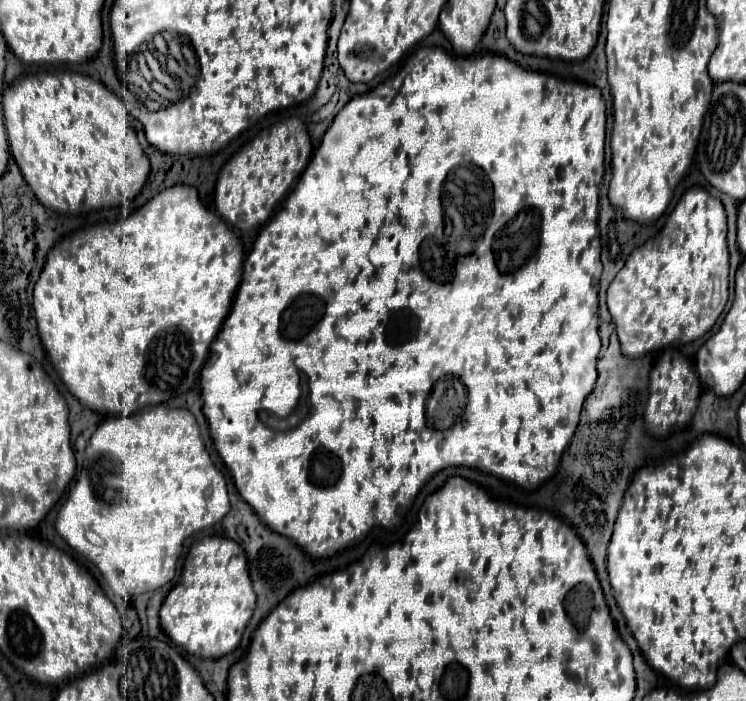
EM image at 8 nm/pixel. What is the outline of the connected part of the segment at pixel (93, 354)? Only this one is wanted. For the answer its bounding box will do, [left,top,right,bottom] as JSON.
[33,184,243,414]

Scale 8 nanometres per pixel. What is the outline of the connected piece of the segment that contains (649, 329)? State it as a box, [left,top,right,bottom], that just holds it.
[607,186,729,356]

